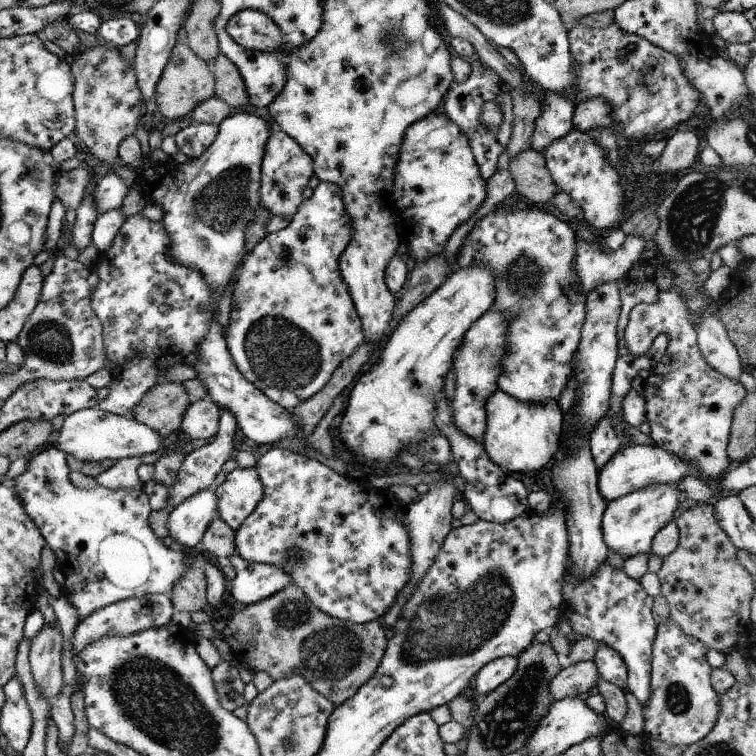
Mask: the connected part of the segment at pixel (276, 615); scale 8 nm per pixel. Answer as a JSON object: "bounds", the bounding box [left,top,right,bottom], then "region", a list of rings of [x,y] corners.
{"bounds":[220,584,389,706],"region":[[[290,584],[264,600],[240,607],[227,620],[220,637],[228,643],[235,663],[248,664],[254,672],[268,672],[274,681],[298,674],[337,706],[352,698],[374,676],[384,656],[389,634],[378,621],[356,624],[324,614],[308,600],[300,586]]]}

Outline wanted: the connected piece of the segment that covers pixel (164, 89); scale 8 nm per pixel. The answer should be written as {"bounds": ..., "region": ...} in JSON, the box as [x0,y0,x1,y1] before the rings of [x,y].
{"bounds":[156,43,216,121],"region":[[[177,43],[164,66],[161,82],[156,86],[156,104],[158,104],[158,117],[162,121],[184,118],[194,111],[196,105],[215,96],[216,84],[211,64],[196,56],[187,44]]]}

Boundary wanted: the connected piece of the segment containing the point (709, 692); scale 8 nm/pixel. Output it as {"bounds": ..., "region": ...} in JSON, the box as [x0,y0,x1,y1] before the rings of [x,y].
{"bounds":[642,618,721,747],"region":[[[672,618],[657,625],[652,646],[650,700],[642,706],[644,737],[687,747],[712,732],[720,712],[721,695],[712,688],[713,668],[706,662],[708,651],[700,640],[684,634]]]}

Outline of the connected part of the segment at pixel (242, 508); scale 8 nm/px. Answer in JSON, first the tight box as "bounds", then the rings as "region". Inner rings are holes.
{"bounds":[215,467,264,531],"region":[[[236,467],[215,490],[218,496],[219,517],[233,531],[256,510],[264,496],[264,486],[256,468]]]}

